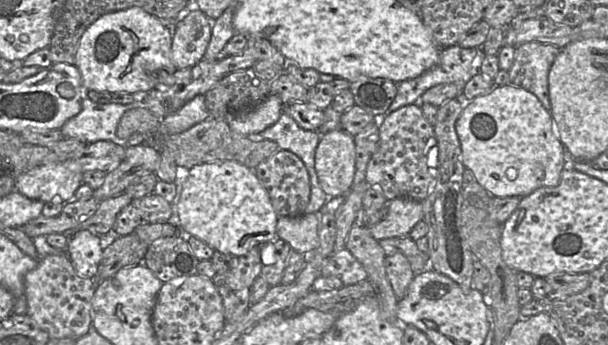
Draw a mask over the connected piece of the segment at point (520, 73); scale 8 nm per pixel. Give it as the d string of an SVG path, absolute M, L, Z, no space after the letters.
M528 42L516 47L515 60L509 70L510 84L535 94L551 112L549 71L562 48L553 44Z

